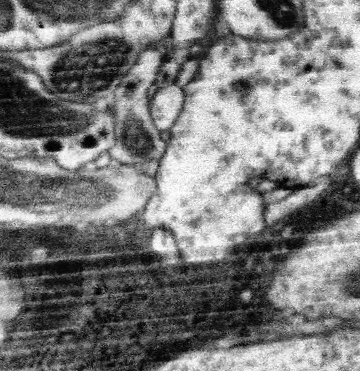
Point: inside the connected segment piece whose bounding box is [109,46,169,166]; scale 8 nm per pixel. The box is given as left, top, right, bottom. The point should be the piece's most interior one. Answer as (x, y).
(139, 139)

